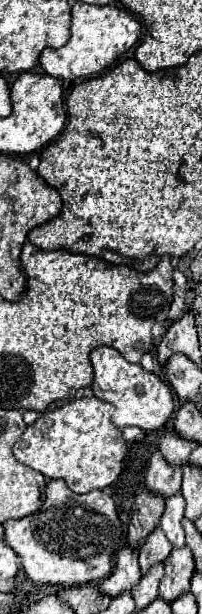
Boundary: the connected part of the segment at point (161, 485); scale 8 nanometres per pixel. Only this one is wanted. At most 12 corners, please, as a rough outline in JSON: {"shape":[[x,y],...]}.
{"shape":[[153,450],[147,488],[163,498],[181,490],[181,468]]}

